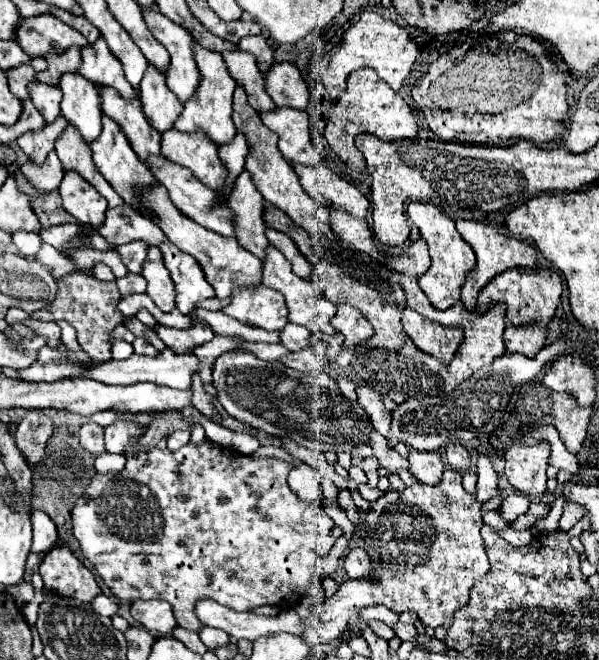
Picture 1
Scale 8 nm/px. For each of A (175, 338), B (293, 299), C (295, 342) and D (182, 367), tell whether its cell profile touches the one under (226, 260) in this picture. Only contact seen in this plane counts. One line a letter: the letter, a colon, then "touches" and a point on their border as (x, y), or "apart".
A: apart
B: touches (262, 271)
C: apart
D: apart

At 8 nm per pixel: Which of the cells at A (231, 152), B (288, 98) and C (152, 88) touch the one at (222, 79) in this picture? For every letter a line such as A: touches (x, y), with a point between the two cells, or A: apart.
A: touches (228, 142)
B: apart
C: touches (179, 114)

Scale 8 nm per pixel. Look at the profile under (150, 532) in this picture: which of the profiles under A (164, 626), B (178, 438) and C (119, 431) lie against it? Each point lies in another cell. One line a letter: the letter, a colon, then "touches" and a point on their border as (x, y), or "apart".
A: touches (161, 599)
B: touches (177, 448)
C: touches (128, 443)

